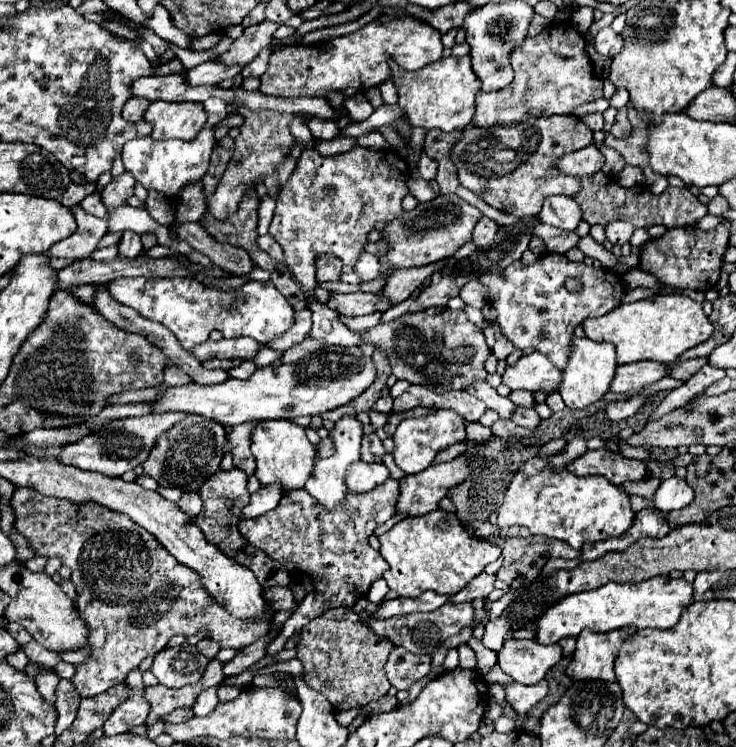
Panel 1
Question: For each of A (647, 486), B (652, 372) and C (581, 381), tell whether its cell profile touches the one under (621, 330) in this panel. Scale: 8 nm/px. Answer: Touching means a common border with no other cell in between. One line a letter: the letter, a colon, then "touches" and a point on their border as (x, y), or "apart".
A: apart
B: touches (655, 361)
C: touches (609, 343)

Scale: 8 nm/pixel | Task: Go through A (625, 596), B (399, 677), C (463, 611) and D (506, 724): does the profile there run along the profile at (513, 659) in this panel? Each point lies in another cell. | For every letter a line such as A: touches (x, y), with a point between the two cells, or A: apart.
A: touches (544, 643)
B: apart
C: apart
D: apart

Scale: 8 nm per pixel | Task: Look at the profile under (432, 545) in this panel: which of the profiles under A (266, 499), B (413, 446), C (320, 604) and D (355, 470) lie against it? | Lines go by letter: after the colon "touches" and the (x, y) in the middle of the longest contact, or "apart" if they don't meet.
A: apart
B: apart
C: touches (385, 561)
D: apart

